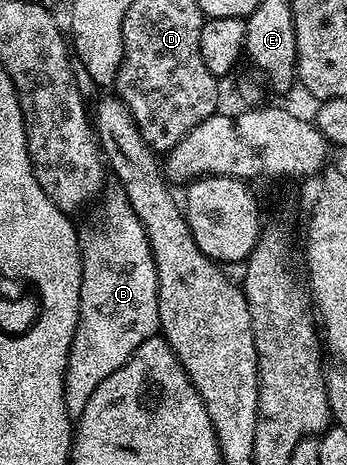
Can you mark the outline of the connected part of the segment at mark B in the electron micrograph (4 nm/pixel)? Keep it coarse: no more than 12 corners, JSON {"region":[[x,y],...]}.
{"region":[[120,186],[79,235],[73,421],[161,325],[149,238]]}

